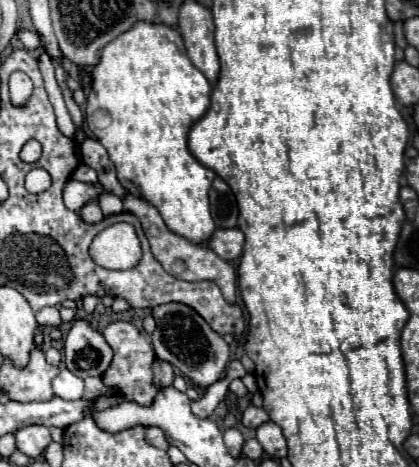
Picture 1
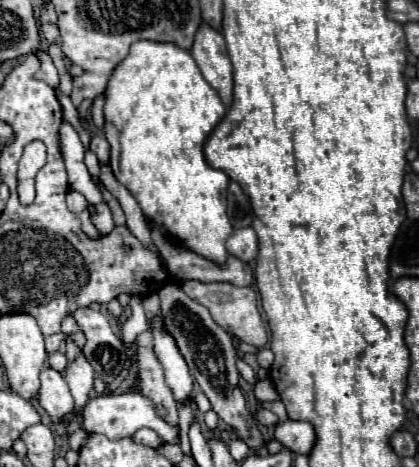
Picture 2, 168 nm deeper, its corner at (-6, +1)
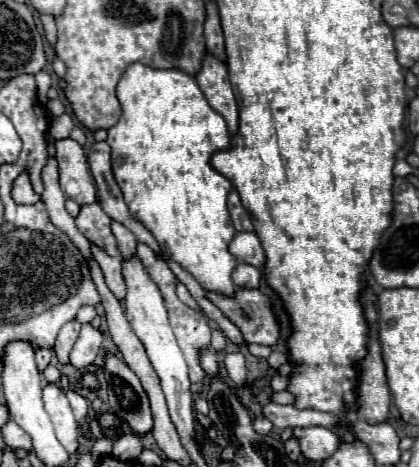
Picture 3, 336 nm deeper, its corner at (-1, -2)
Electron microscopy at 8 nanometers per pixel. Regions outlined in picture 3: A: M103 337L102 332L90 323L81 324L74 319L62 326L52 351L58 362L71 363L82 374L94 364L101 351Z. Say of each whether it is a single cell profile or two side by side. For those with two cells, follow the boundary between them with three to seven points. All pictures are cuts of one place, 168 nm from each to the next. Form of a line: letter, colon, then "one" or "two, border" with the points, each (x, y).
A: two, border (81, 324), (79, 333), (70, 349), (68, 362)

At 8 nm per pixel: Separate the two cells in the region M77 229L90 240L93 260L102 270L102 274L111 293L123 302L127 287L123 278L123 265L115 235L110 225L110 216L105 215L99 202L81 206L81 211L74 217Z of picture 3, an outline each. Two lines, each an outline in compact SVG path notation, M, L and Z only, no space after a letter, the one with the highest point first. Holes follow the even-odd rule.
M99 202L81 206L81 211L74 217L77 229L90 243L102 248L108 256L120 257L115 235L110 225L110 216L105 215Z
M90 243L90 249L93 260L102 270L106 286L117 300L123 302L127 287L123 278L122 258L108 256L102 248L92 243Z

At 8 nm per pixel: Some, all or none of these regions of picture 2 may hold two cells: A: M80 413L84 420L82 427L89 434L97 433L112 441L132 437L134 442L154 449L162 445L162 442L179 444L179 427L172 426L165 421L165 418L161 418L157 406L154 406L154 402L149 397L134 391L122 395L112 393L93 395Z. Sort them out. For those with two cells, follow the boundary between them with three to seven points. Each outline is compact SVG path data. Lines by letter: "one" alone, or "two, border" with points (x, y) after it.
A: two, border (131, 436), (139, 428), (149, 427), (162, 441)

